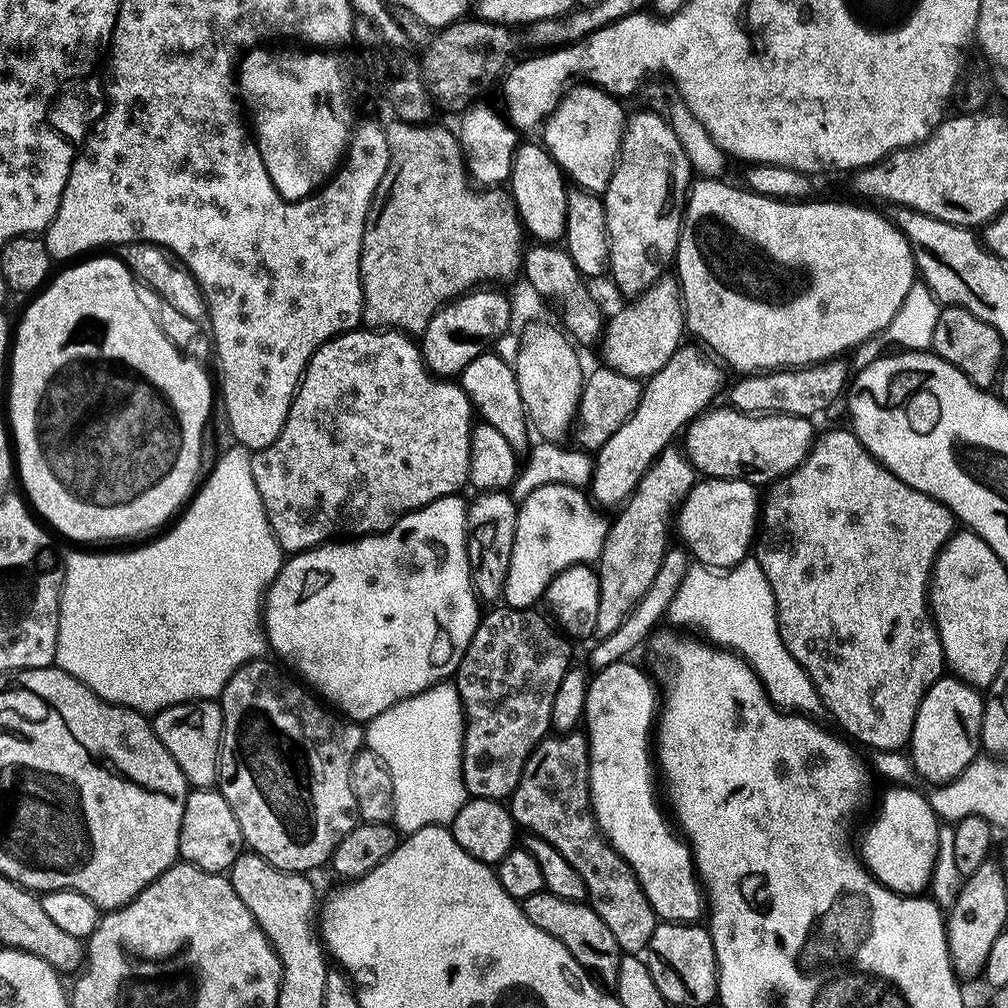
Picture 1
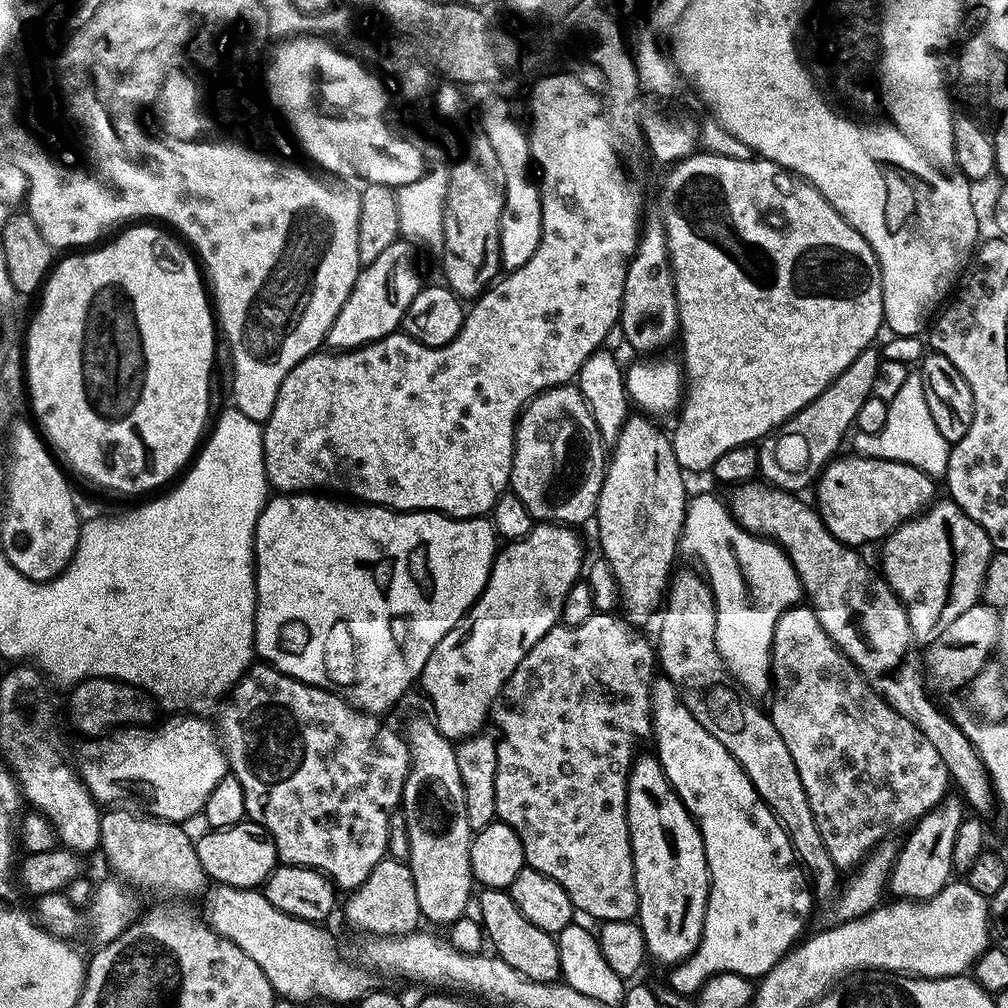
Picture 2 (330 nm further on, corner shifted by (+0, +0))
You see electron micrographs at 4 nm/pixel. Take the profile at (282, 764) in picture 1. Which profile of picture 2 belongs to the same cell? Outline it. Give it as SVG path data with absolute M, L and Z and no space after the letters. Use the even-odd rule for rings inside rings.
M253 666L249 668L243 680L236 685L227 701L228 713L222 724L222 743L228 753L228 767L231 775L236 776L245 791L245 810L247 819L253 824L262 826L265 833L271 836L276 844L276 855L281 865L289 864L299 868L312 868L328 877L337 889L351 894L356 888L374 874L374 866L389 855L389 840L393 837L392 811L399 809L404 802L404 786L408 771L412 765L412 753L408 750L408 742L403 731L399 732L392 724L387 724L383 715L366 712L351 699L337 694L328 688L316 688L313 684L303 684L301 680L290 678L271 666Z

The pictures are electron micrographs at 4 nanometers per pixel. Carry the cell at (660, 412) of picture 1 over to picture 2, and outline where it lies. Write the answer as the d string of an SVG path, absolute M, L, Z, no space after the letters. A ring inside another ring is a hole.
M540 522L526 539L509 543L497 555L486 590L466 617L468 632L454 631L437 646L424 671L422 688L442 712L450 740L467 740L483 729L496 699L505 695L525 660L561 623L566 594L586 572L584 544L576 532L572 526Z

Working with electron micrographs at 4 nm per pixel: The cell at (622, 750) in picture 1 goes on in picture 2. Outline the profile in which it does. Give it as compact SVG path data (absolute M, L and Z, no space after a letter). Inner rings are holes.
M660 687L654 700L654 730L658 736L660 734L660 764L704 835L708 873L712 875L708 917L700 948L675 969L676 976L680 979L674 984L675 991L691 997L699 993L710 977L720 976L724 972L749 978L767 976L770 970L774 970L774 966L778 966L801 943L805 935L804 927L808 924L808 915L812 912L812 896L804 889L806 873L797 860L787 830L759 796L754 783L747 777L746 770L710 729L709 721L700 712L701 717L696 713L697 705L692 705L676 694L670 695L666 689Z

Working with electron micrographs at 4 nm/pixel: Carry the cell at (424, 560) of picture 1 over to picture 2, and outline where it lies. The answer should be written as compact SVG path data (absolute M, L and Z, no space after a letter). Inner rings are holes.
M280 494L269 499L264 507L256 527L256 654L265 665L277 668L290 678L301 680L303 684L313 684L316 688L345 688L340 690L364 711L388 714L415 684L417 687L421 683L437 646L465 623L468 613L486 590L498 555L498 537L495 527L484 518L453 520L451 516L441 516L435 512L401 514L390 512L387 508L357 506L352 502L339 504L336 500L339 499L324 494Z

